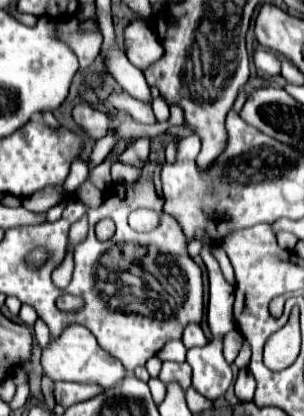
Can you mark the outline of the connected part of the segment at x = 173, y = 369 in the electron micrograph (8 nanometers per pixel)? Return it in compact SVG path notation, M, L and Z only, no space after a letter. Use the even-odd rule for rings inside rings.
M165 361L162 364L160 371L161 375L165 375L166 384L172 384L172 382L180 382L180 388L182 390L188 390L190 388L190 366L184 362L184 364L178 364L178 362Z

